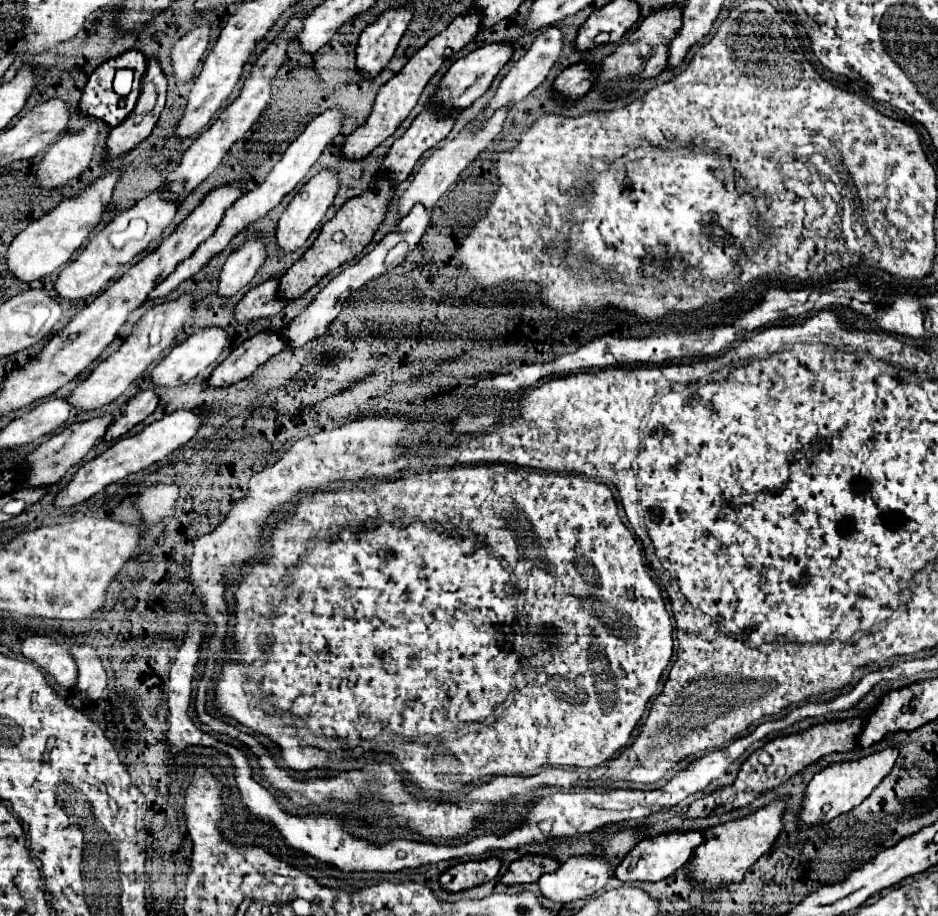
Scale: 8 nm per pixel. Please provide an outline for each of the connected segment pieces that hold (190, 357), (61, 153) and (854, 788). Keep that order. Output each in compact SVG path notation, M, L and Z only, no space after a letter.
M207 325L197 329L193 335L189 335L181 345L175 345L167 357L163 357L157 367L151 371L151 381L155 387L177 387L189 383L193 377L197 377L201 371L205 371L225 349L227 345L227 331L217 325Z
M89 117L77 133L65 133L57 143L47 147L43 161L35 167L37 183L43 189L57 189L85 171L93 159L99 141L97 119Z
M887 747L883 751L863 757L859 761L843 761L843 763L831 763L827 767L823 767L805 789L805 803L803 803L799 821L805 825L821 825L821 823L829 823L833 817L837 817L841 813L851 811L865 797L869 797L869 793L893 769L897 757L899 757L899 747Z

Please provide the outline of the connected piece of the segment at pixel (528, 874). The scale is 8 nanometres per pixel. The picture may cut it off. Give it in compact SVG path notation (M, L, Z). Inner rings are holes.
M523 855L521 859L513 861L509 871L501 877L505 885L515 883L535 883L541 875L553 873L559 867L557 859L551 855Z

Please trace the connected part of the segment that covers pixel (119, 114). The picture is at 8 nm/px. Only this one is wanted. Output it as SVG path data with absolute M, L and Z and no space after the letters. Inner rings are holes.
M117 57L99 65L83 89L83 97L81 97L81 105L79 105L81 111L107 121L111 127L121 123L133 111L133 107L137 103L137 97L141 91L139 85L141 85L145 67L147 67L147 63L117 63ZM119 67L129 67L135 71L133 89L127 97L121 97L113 91L115 69L119 69Z

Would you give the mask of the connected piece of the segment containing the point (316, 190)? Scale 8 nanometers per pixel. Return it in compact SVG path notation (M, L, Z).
M321 169L313 179L309 179L297 191L297 195L291 199L289 207L285 209L285 213L281 215L279 225L277 225L277 243L279 243L283 253L295 251L303 245L303 241L313 233L313 229L323 219L325 211L331 207L337 191L339 191L339 171L337 169Z

